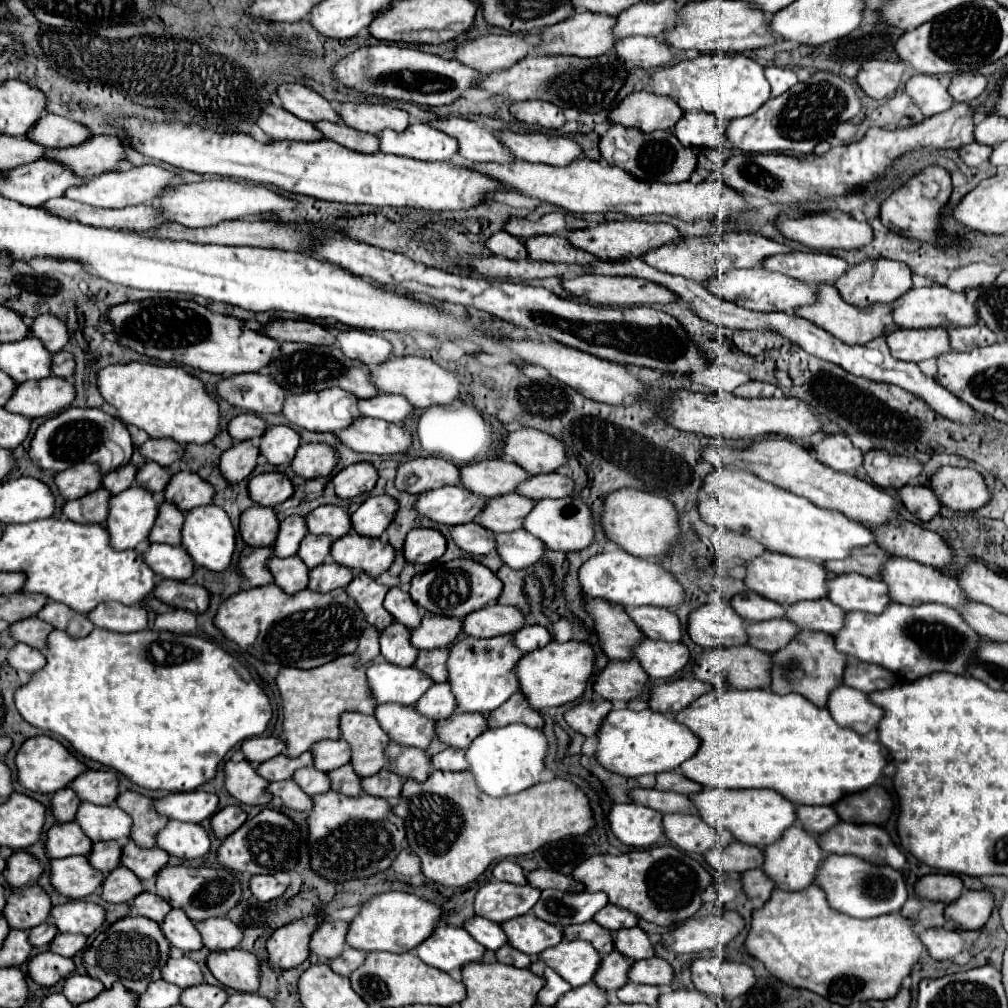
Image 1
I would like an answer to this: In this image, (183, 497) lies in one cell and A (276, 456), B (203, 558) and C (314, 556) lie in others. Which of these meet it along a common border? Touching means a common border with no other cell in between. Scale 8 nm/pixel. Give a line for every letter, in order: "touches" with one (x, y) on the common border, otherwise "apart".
A: apart
B: touches (197, 506)
C: apart

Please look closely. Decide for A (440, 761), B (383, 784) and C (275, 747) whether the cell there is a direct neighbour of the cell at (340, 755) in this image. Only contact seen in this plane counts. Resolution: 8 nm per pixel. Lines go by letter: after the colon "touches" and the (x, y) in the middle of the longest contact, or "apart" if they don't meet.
A: apart
B: apart
C: apart

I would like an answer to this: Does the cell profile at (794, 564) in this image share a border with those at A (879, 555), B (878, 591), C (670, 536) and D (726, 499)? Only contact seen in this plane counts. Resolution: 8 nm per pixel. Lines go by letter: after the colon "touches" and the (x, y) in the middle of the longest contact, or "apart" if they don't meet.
A: touches (827, 570)
B: touches (828, 587)
C: apart
D: touches (795, 556)

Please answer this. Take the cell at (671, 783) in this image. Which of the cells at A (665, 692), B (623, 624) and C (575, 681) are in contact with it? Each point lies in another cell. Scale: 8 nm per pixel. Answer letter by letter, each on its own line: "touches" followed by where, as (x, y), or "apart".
A: apart
B: apart
C: apart

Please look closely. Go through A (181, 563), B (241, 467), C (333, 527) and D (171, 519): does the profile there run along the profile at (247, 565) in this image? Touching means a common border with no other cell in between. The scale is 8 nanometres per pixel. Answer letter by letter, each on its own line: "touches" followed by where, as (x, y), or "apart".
A: apart
B: apart
C: apart
D: apart

